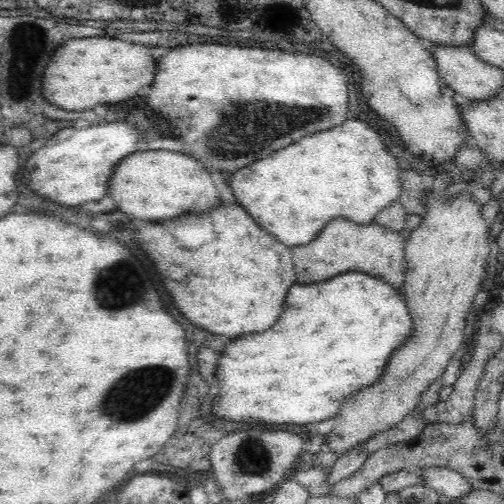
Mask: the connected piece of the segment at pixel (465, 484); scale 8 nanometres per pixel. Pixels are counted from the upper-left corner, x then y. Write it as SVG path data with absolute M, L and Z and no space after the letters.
M424 467L419 470L419 474L423 476L422 486L432 488L453 501L472 491L470 481L448 467Z

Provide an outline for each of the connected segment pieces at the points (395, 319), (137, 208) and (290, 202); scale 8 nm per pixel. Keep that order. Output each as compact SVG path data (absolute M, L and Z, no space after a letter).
M345 272L318 282L294 284L286 296L286 308L274 328L230 340L218 360L216 376L220 380L220 396L212 410L218 418L252 424L310 424L333 418L346 402L346 396L358 394L362 388L374 386L382 376L394 348L403 346L414 330L412 315L400 292L362 272Z
M148 150L126 156L110 176L110 196L118 210L138 220L168 220L186 212L204 214L220 200L210 172L198 160L170 150Z
M348 120L340 126L334 126L326 132L304 136L302 140L290 144L274 152L272 156L248 164L232 174L230 188L234 190L236 200L248 210L248 214L270 234L274 234L280 242L290 248L308 244L314 236L332 220L332 218L348 218L356 224L370 224L374 216L398 201L402 190L401 170L388 148L384 146L380 134L362 120Z

